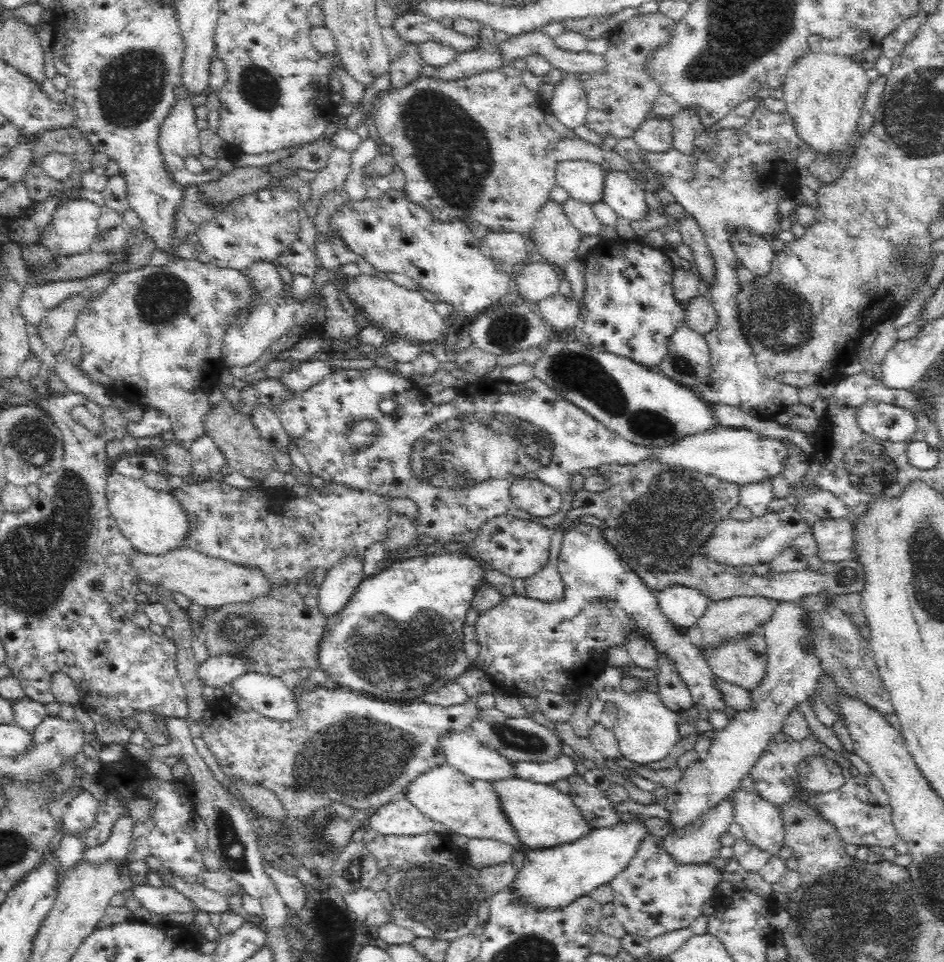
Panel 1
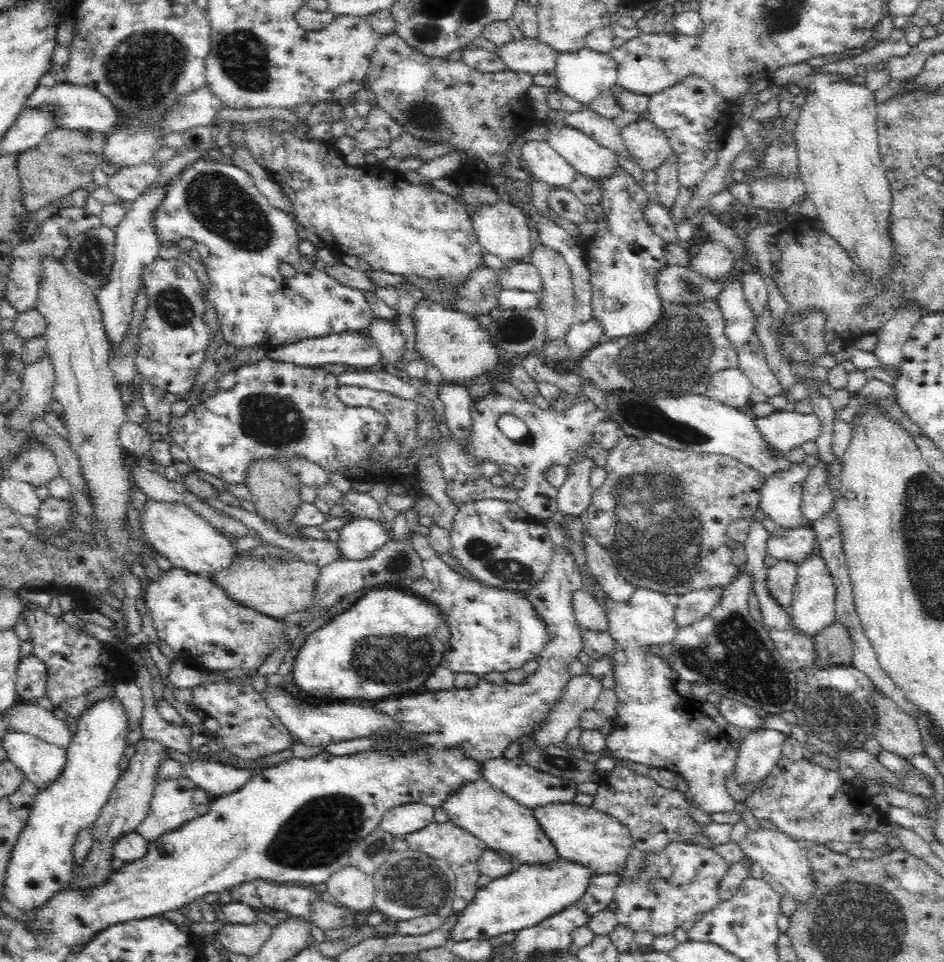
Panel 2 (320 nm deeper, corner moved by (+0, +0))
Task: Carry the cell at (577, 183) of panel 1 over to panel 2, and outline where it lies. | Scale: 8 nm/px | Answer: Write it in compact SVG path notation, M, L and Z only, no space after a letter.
M528 141L522 147L521 161L528 171L538 180L546 182L552 189L568 189L577 178L574 167L570 165L558 152L555 152L548 141Z

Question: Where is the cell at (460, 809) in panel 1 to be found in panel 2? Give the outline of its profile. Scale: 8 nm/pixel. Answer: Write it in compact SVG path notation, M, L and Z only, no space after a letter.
M482 779L462 783L446 795L441 806L450 821L481 840L490 850L504 850L521 863L547 863L558 857L555 848L539 829L531 809Z

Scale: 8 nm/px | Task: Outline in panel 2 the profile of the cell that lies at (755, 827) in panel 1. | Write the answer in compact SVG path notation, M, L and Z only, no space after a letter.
M763 827L754 831L749 830L746 836L734 847L739 848L756 864L760 864L762 870L783 885L797 902L807 899L813 891L814 881L810 878L811 868L805 850L802 850L797 841L784 834L781 830L766 830Z

